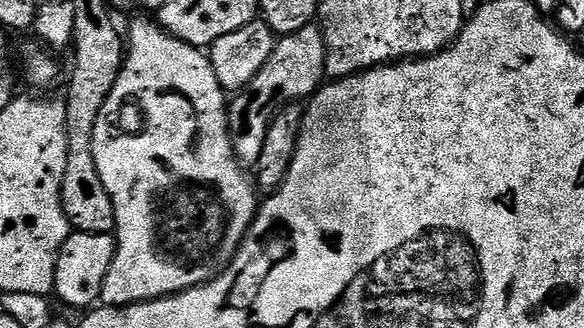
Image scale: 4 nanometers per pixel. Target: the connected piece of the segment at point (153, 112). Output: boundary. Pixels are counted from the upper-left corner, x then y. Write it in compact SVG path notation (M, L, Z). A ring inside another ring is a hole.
M140 18L129 30L126 30L126 57L124 67L120 69L118 80L114 84L114 92L102 104L102 112L98 112L98 124L94 124L94 162L98 164L98 176L102 176L102 184L106 184L106 192L110 192L110 200L114 200L114 216L116 217L116 255L110 270L106 273L105 283L99 301L106 306L132 306L135 302L150 302L154 298L166 298L169 294L180 294L195 286L201 286L223 272L235 258L244 237L256 218L258 209L258 187L243 170L238 157L230 127L228 124L228 102L226 91L218 84L218 76L214 76L212 61L199 46L186 44L180 38L168 33L159 21Z

